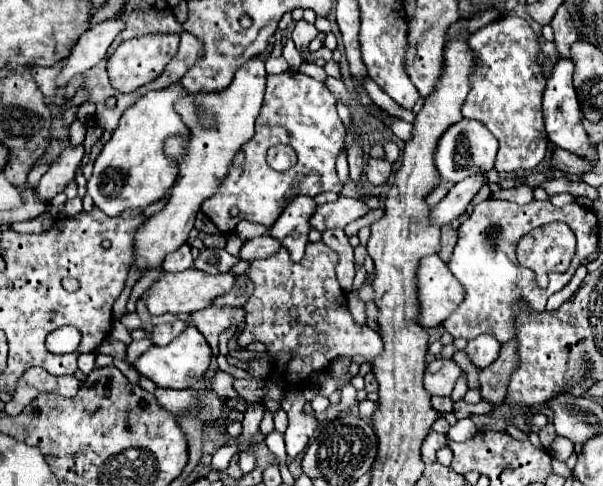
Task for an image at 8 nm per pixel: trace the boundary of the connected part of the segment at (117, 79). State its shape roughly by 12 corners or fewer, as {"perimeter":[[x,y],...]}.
{"perimeter":[[180,35],[124,41],[108,59],[116,91],[154,81]]}

